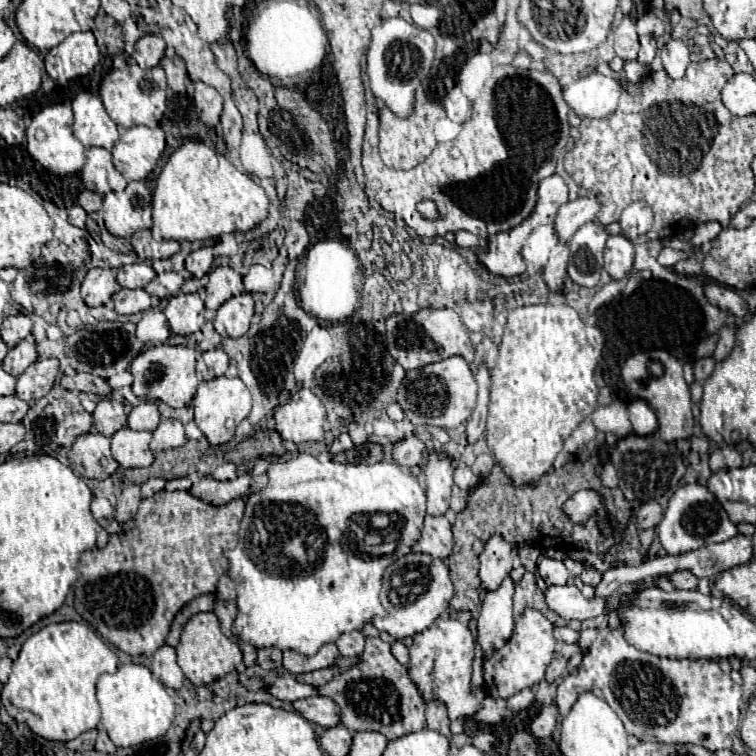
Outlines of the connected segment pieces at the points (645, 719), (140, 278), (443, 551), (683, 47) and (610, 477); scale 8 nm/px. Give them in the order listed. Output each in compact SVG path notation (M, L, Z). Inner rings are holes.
M622 626L610 630L598 630L596 640L590 644L588 654L582 658L578 674L568 674L558 684L556 704L566 716L576 702L576 698L584 692L592 692L598 698L606 700L610 708L620 716L626 726L626 732L644 742L662 742L662 744L698 744L712 752L722 748L732 748L732 738L740 724L740 708L744 704L742 688L730 680L726 672L720 670L716 660L710 658L660 658L630 646L624 638Z
M146 262L126 264L116 270L116 282L122 288L144 288L156 276L154 268Z
M426 516L422 538L412 546L412 552L424 552L434 558L448 558L452 552L454 540L452 540L452 528L450 522L444 516Z
M670 38L662 46L660 56L662 56L662 62L664 62L664 70L668 72L670 78L678 80L678 78L684 76L684 70L690 64L690 50L688 50L688 44L684 40Z
M604 464L602 472L600 472L600 480L606 488L616 488L618 486L618 476L616 476L616 470L612 464Z

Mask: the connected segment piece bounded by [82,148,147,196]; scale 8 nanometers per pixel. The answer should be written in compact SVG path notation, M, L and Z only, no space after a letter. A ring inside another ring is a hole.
M88 148L86 164L82 170L82 182L88 190L104 196L108 192L122 192L128 182L144 182L144 180L126 180L112 164L112 154L104 148Z

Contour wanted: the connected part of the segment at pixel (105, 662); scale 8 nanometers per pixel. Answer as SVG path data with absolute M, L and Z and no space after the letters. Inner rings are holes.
M48 624L24 642L14 660L12 674L2 686L2 704L14 720L26 722L34 734L54 742L68 742L98 726L100 706L96 700L96 680L104 672L114 674L116 668L118 656L88 624Z

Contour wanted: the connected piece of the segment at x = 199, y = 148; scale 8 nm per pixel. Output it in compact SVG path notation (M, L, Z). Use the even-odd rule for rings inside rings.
M184 142L166 162L156 180L152 200L154 228L166 240L208 240L226 232L246 234L268 216L264 188L236 170L222 154L202 142Z

